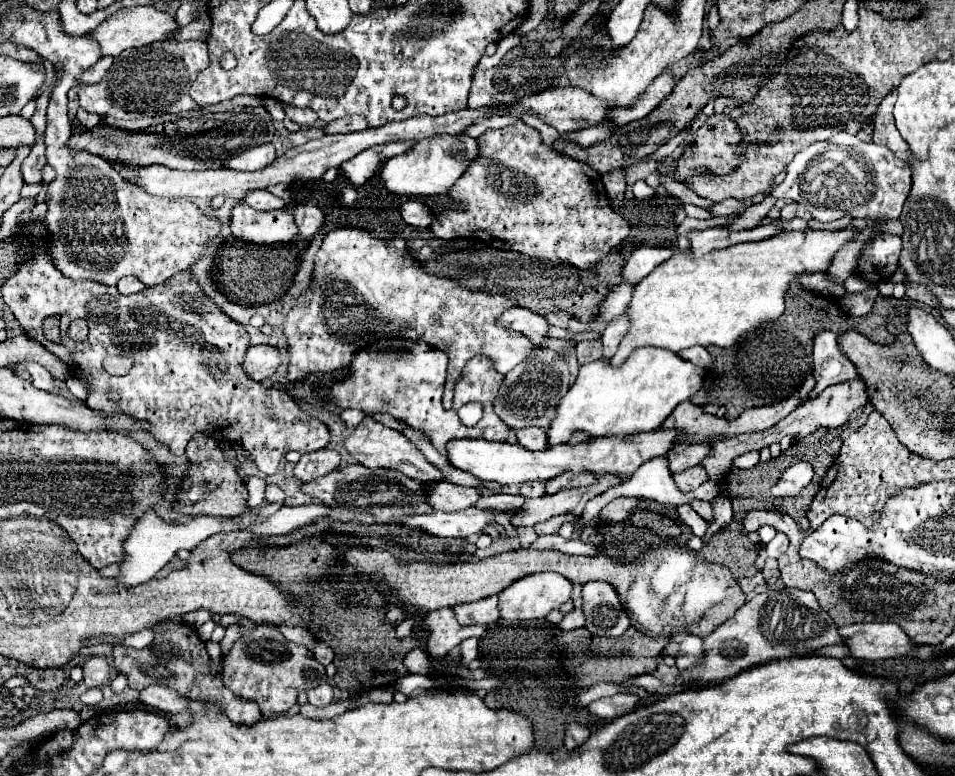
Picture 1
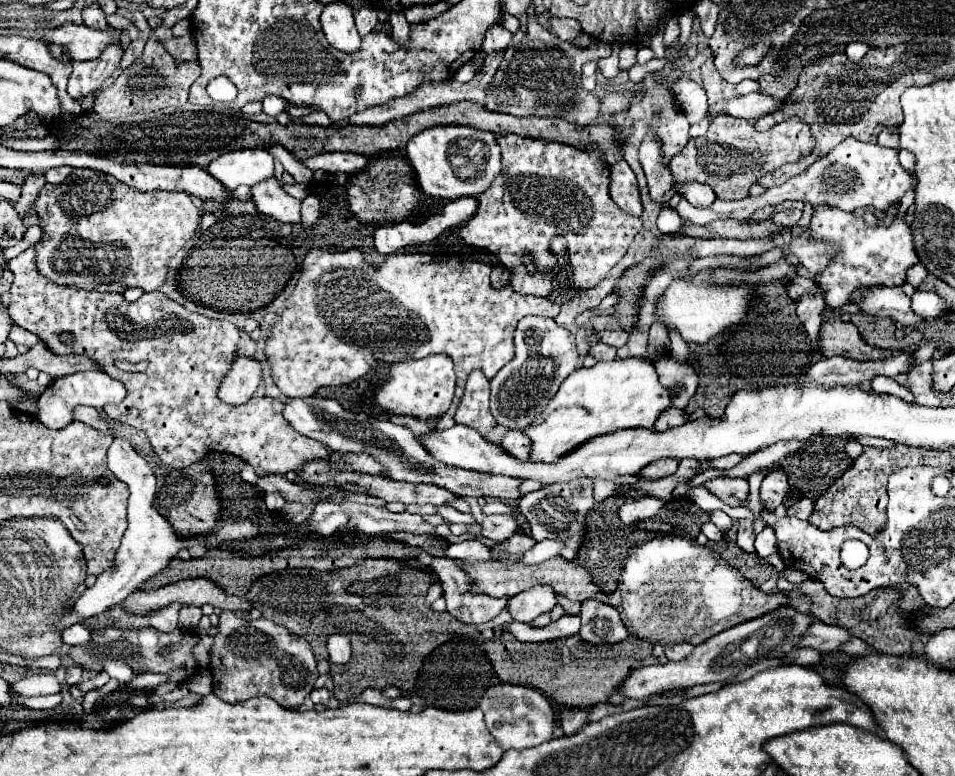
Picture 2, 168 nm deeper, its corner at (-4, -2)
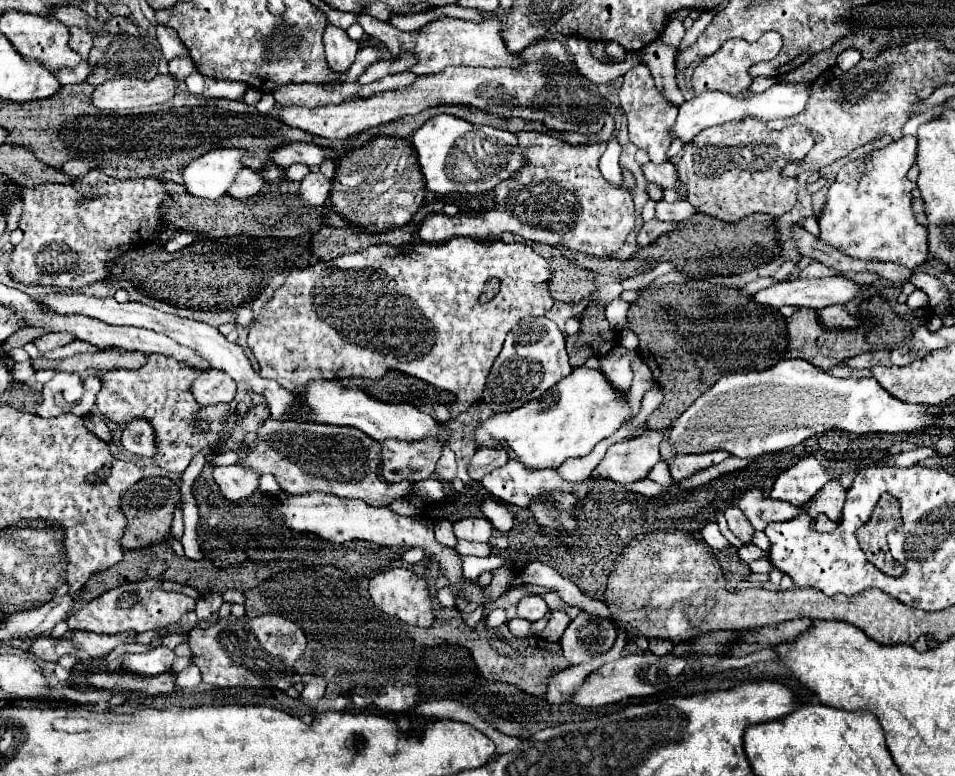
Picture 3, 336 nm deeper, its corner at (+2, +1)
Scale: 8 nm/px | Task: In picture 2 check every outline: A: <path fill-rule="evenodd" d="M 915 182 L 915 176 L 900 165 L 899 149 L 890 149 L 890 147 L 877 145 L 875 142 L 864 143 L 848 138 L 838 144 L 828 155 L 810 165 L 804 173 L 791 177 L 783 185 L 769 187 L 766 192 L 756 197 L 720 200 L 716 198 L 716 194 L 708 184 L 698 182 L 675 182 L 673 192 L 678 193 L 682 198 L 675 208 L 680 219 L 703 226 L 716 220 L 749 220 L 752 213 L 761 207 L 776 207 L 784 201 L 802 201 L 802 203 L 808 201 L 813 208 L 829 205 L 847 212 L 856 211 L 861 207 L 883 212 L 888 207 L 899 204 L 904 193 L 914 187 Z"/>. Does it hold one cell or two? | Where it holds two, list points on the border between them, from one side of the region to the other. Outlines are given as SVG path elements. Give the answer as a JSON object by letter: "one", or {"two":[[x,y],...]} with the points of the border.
{"A":{"two":[[682,198],[685,198],[694,206],[708,206],[716,200]]}}

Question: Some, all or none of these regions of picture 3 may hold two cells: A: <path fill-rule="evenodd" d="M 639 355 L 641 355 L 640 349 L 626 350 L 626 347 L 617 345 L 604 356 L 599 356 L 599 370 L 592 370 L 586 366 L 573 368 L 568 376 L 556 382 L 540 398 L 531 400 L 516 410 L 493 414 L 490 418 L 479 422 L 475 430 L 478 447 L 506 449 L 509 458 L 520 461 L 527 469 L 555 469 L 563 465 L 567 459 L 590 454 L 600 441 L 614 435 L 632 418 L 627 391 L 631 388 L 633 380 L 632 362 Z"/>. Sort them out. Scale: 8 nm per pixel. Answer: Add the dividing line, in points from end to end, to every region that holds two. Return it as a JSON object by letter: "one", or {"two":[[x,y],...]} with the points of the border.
{"A":{"two":[[600,369],[618,388],[626,392]]}}

